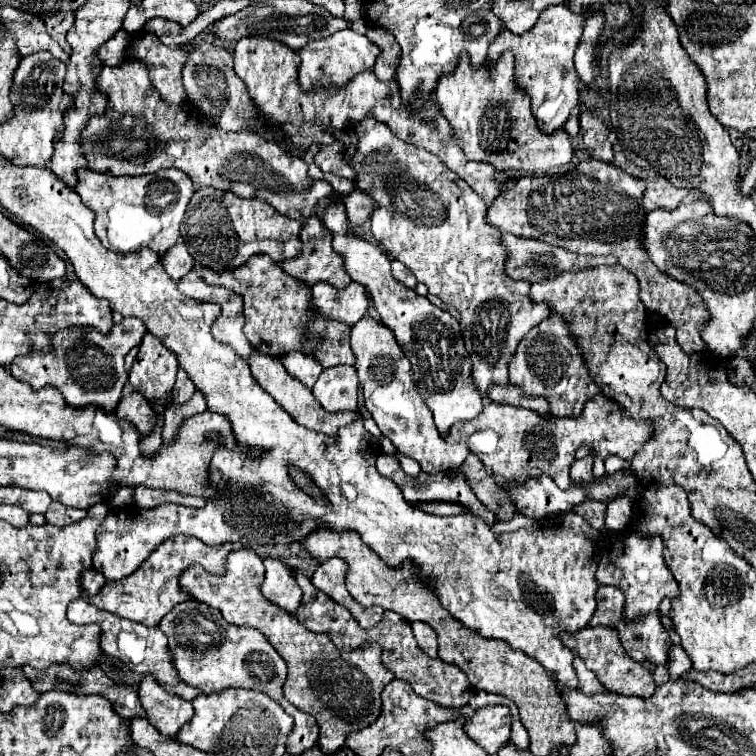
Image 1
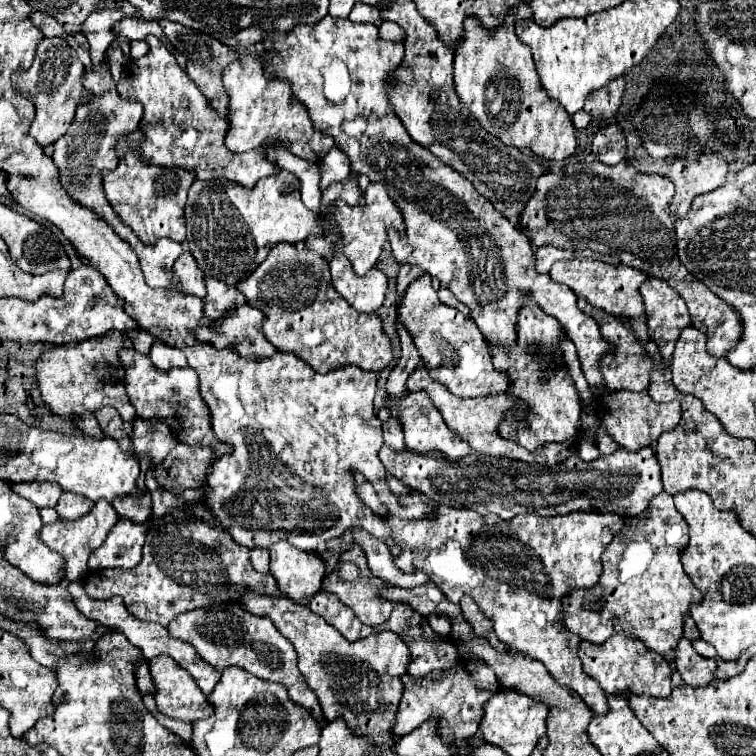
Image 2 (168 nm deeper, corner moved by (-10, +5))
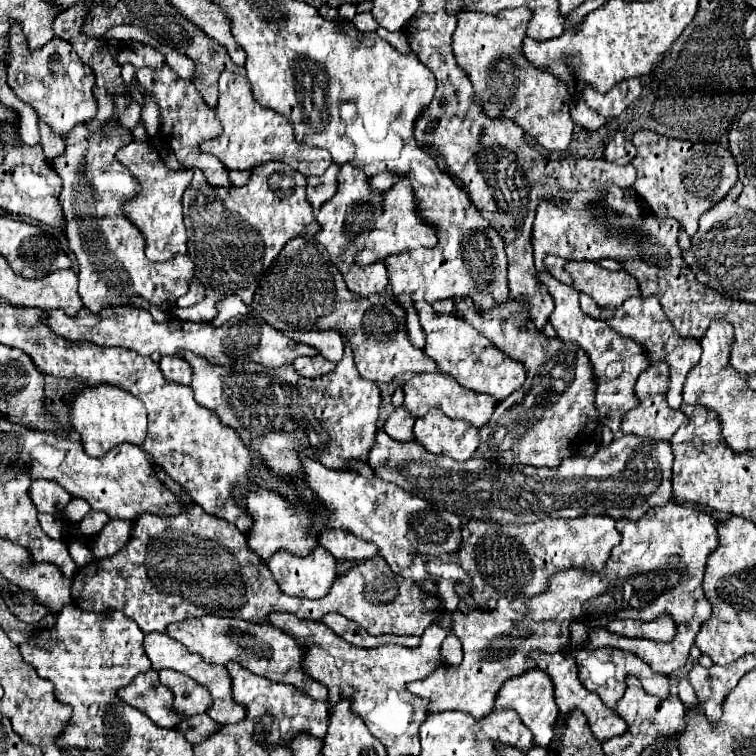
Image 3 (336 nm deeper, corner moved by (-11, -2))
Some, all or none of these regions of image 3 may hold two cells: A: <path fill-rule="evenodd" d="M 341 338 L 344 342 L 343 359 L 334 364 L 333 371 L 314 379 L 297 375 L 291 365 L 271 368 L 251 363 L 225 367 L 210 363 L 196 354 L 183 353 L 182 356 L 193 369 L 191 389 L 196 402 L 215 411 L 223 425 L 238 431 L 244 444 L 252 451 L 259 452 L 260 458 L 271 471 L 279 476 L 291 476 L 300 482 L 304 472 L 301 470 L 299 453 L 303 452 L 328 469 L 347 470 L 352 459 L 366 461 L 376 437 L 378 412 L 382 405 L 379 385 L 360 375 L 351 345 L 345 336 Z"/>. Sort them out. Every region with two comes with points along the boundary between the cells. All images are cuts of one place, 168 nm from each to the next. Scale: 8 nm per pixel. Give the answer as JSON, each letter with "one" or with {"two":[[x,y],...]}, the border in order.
{"A":"one"}

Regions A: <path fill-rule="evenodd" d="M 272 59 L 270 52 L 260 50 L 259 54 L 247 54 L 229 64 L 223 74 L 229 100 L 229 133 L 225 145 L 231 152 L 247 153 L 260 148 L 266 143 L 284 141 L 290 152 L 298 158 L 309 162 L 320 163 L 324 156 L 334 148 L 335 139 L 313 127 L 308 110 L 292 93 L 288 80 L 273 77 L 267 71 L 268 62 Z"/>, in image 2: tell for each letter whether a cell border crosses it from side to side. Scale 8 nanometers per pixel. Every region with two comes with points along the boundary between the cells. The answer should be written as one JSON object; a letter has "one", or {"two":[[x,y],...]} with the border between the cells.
{"A":"one"}

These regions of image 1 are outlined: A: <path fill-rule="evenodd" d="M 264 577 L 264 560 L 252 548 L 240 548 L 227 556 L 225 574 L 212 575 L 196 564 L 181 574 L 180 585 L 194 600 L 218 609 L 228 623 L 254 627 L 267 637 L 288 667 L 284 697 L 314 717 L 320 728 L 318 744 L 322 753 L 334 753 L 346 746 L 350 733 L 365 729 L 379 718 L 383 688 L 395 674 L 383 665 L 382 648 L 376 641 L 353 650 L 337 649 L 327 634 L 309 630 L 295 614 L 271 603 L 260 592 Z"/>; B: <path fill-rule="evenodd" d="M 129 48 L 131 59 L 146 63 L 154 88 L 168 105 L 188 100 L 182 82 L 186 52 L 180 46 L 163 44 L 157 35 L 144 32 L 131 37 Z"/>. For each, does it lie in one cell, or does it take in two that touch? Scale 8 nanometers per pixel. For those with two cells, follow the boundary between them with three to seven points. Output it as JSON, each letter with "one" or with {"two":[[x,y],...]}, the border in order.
{"A":"one","B":"one"}

